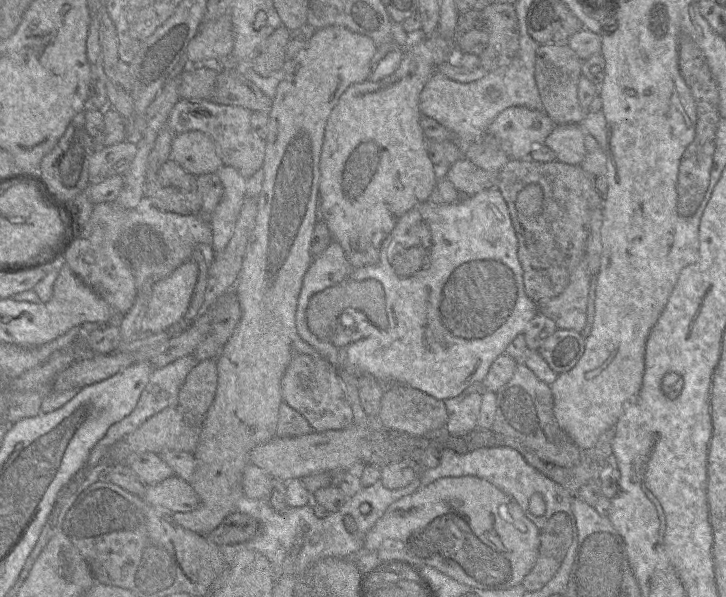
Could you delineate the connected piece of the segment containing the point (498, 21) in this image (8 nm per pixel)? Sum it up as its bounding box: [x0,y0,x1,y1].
[479,4,519,73]

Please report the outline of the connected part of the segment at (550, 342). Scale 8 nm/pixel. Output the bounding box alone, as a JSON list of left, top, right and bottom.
[537,329,585,375]

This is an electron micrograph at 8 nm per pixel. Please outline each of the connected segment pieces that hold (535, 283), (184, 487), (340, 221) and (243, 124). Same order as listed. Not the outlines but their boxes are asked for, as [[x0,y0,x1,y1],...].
[[495,158,603,302],[142,475,199,513],[319,33,455,268],[166,98,265,179]]

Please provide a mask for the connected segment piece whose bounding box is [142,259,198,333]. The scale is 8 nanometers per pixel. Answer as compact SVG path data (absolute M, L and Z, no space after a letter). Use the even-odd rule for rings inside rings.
M189 259L155 283L142 320L142 332L165 332L181 321L188 308L197 277L198 268Z

